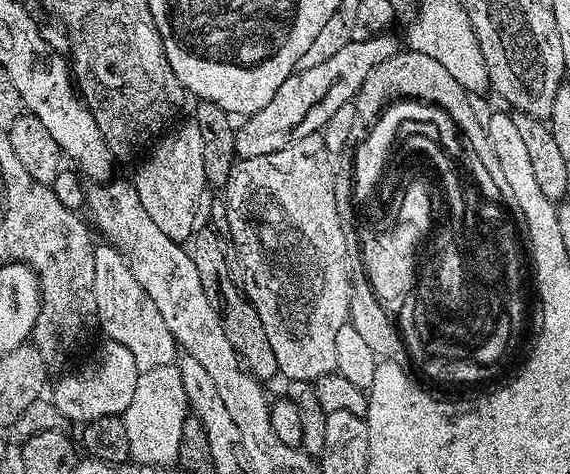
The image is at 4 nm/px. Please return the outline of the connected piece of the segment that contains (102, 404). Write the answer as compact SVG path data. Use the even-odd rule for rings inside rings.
M103 341L103 354L91 366L78 370L75 374L66 374L54 386L52 401L54 407L71 423L85 424L97 418L125 415L128 404L132 404L132 392L136 392L140 373L132 352L119 342Z

